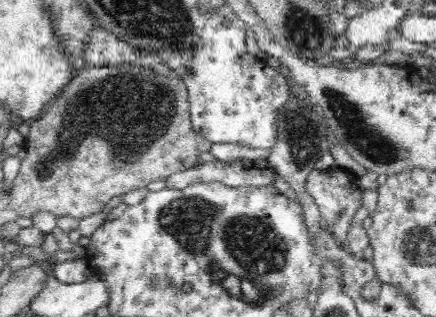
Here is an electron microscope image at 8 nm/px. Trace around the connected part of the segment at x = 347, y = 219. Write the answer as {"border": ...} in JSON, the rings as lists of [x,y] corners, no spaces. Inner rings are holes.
{"border":[[[337,167],[324,171],[314,168],[310,171],[305,183],[306,191],[314,198],[324,220],[333,226],[332,235],[340,244],[344,244],[347,233],[351,227],[351,221],[359,207],[362,207],[362,193],[364,188],[358,184],[358,180]]]}

